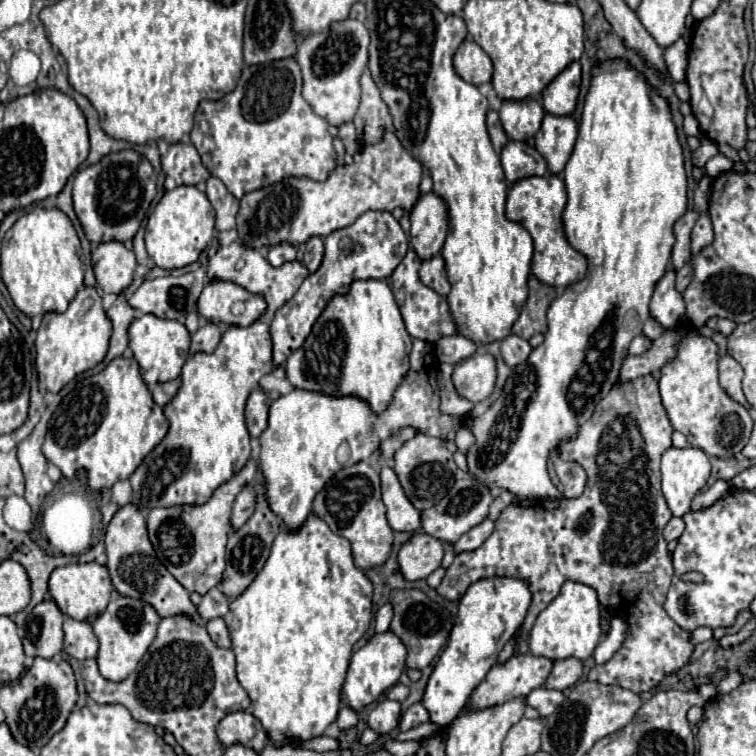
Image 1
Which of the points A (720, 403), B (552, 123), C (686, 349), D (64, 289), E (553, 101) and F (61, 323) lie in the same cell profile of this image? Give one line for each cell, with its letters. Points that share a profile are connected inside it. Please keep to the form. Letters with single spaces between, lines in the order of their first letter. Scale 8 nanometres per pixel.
A C
B
D
E
F

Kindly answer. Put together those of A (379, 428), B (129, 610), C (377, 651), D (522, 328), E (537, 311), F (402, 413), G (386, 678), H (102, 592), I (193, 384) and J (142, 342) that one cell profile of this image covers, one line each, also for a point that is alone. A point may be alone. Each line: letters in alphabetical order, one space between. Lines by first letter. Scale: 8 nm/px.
A F
B
C G
D E
H
I
J

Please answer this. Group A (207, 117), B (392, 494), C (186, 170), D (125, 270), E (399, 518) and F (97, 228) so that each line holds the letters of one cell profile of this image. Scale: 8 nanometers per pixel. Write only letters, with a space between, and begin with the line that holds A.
A
B E
C
D
F

